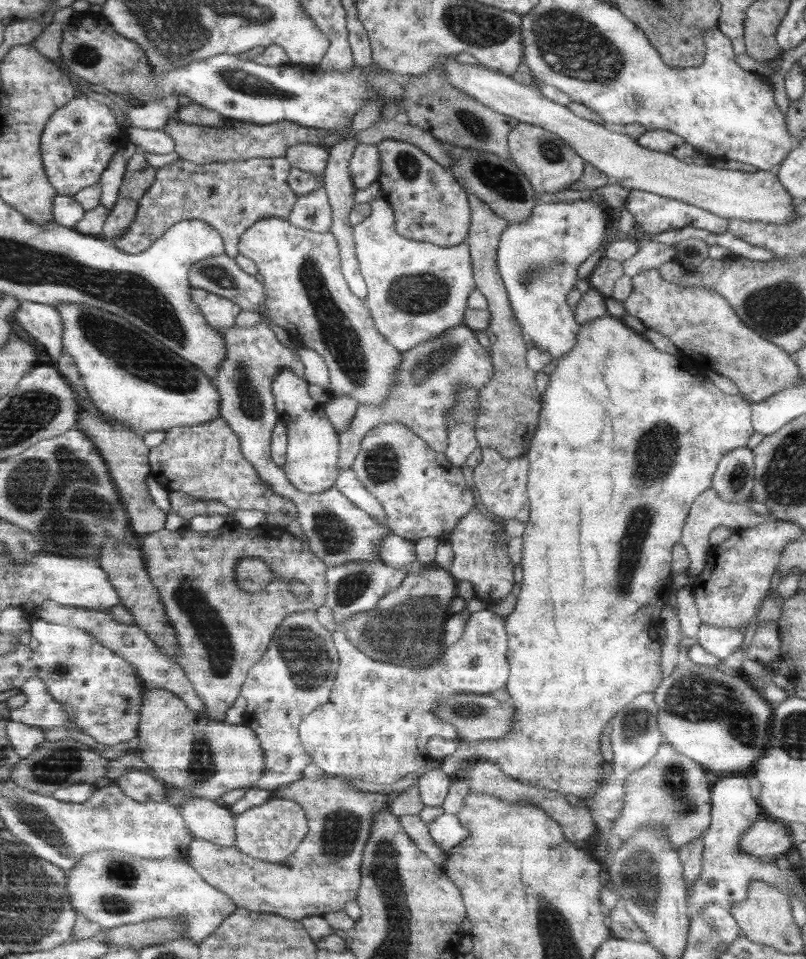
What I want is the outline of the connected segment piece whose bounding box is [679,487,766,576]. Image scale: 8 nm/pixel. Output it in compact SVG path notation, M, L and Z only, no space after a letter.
M707 488L700 496L696 497L696 500L692 503L691 509L688 510L688 518L683 524L681 532L681 543L686 547L689 556L689 574L693 576L699 575L706 566L707 552L709 551L709 537L710 532L718 526L727 526L733 530L746 529L750 527L758 526L766 518L757 514L750 505L752 500L741 500L737 503L726 502L722 500L718 493L712 488Z

